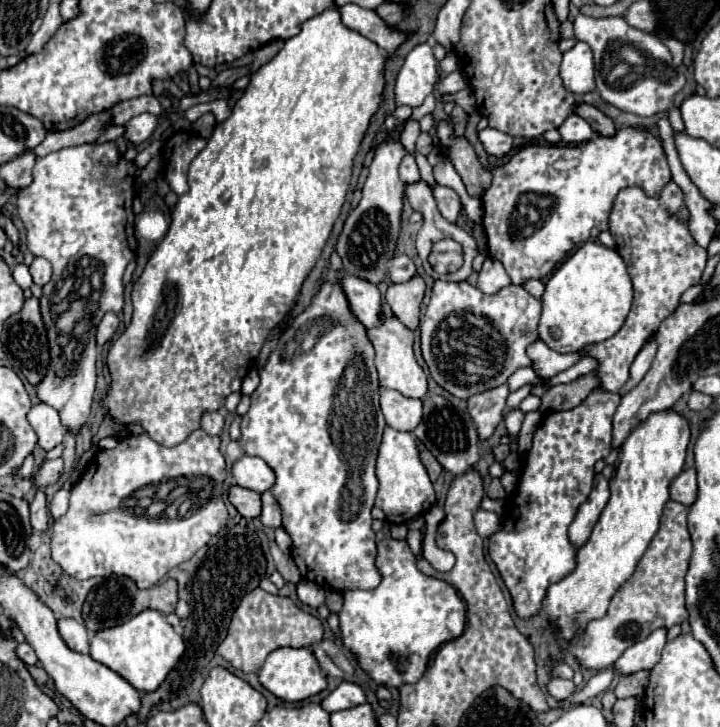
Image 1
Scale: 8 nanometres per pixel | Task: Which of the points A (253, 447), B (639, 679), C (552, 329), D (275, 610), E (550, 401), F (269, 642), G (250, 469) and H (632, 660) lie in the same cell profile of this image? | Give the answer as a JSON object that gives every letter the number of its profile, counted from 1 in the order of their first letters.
{"A":1,"B":2,"C":3,"D":4,"E":5,"F":4,"G":6,"H":7}

